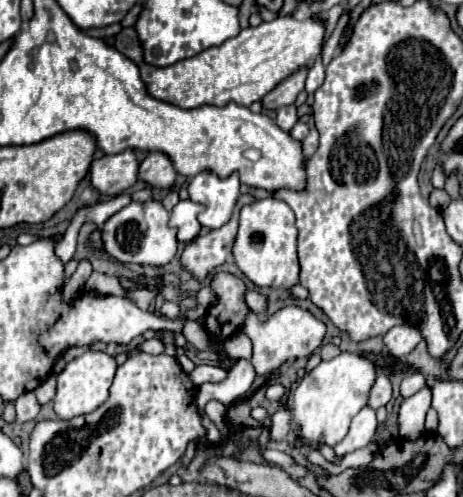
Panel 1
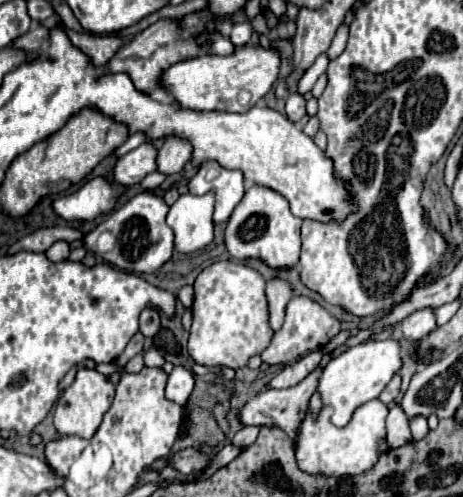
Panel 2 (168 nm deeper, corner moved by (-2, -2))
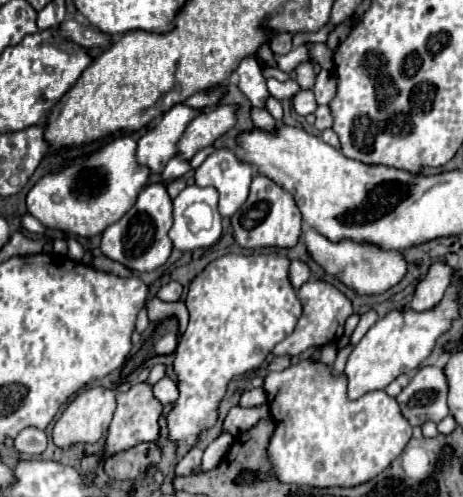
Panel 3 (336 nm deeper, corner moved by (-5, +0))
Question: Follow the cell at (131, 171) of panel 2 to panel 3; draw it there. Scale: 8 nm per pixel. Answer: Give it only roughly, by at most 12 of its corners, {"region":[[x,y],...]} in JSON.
{"region":[[187,105],[169,109],[137,143],[137,163],[161,173],[185,127],[199,115]]}

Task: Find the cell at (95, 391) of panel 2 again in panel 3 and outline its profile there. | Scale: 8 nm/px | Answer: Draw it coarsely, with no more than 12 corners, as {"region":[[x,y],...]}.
{"region":[[83,389],[53,427],[61,449],[101,441],[113,419],[113,389]]}

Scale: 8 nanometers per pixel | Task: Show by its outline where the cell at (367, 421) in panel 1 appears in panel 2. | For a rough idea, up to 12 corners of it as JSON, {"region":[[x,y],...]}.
{"region":[[360,405],[346,427],[306,409],[294,453],[310,475],[346,477],[378,463],[388,405]]}

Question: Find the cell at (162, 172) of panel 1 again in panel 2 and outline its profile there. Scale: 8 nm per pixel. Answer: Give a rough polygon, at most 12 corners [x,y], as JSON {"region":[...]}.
{"region":[[168,137],[158,151],[158,171],[174,175],[192,157],[192,145]]}

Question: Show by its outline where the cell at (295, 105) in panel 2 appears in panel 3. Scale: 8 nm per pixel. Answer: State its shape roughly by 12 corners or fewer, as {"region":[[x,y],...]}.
{"region":[[299,91],[293,97],[297,115],[309,115],[317,109],[313,91]]}

